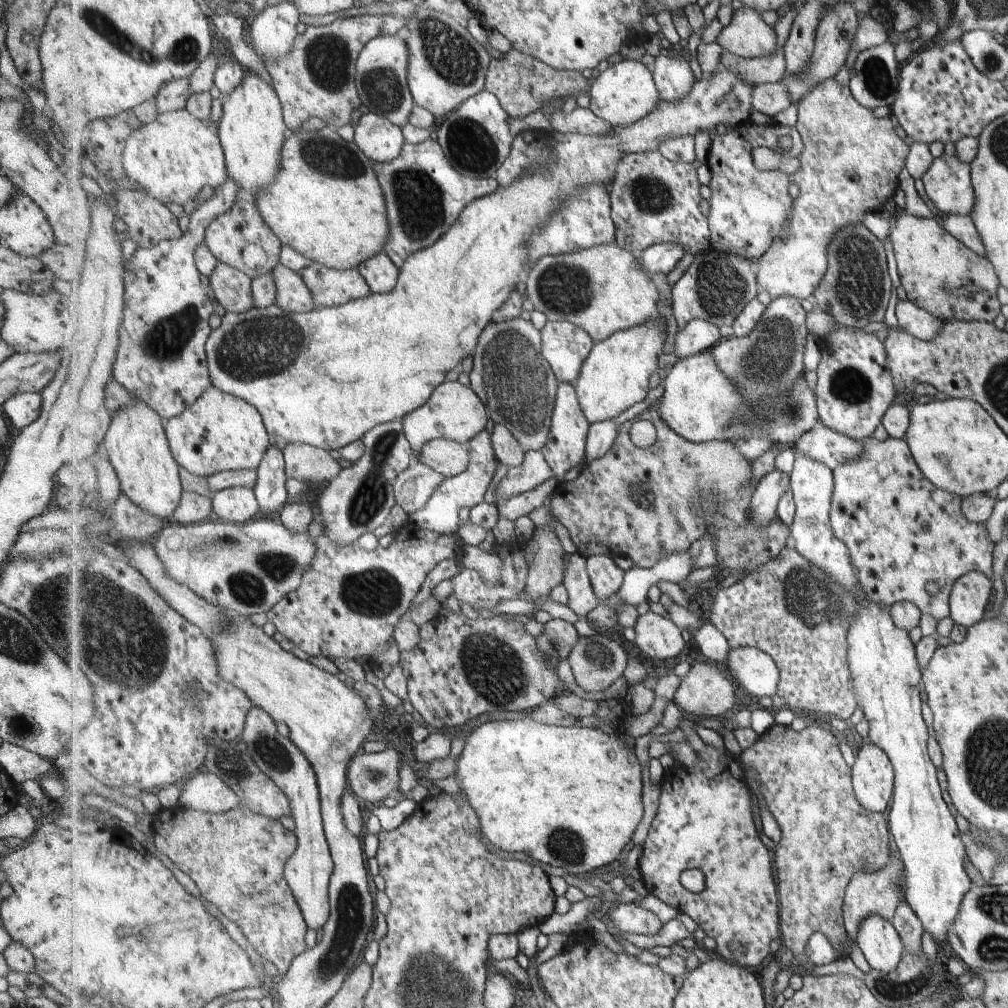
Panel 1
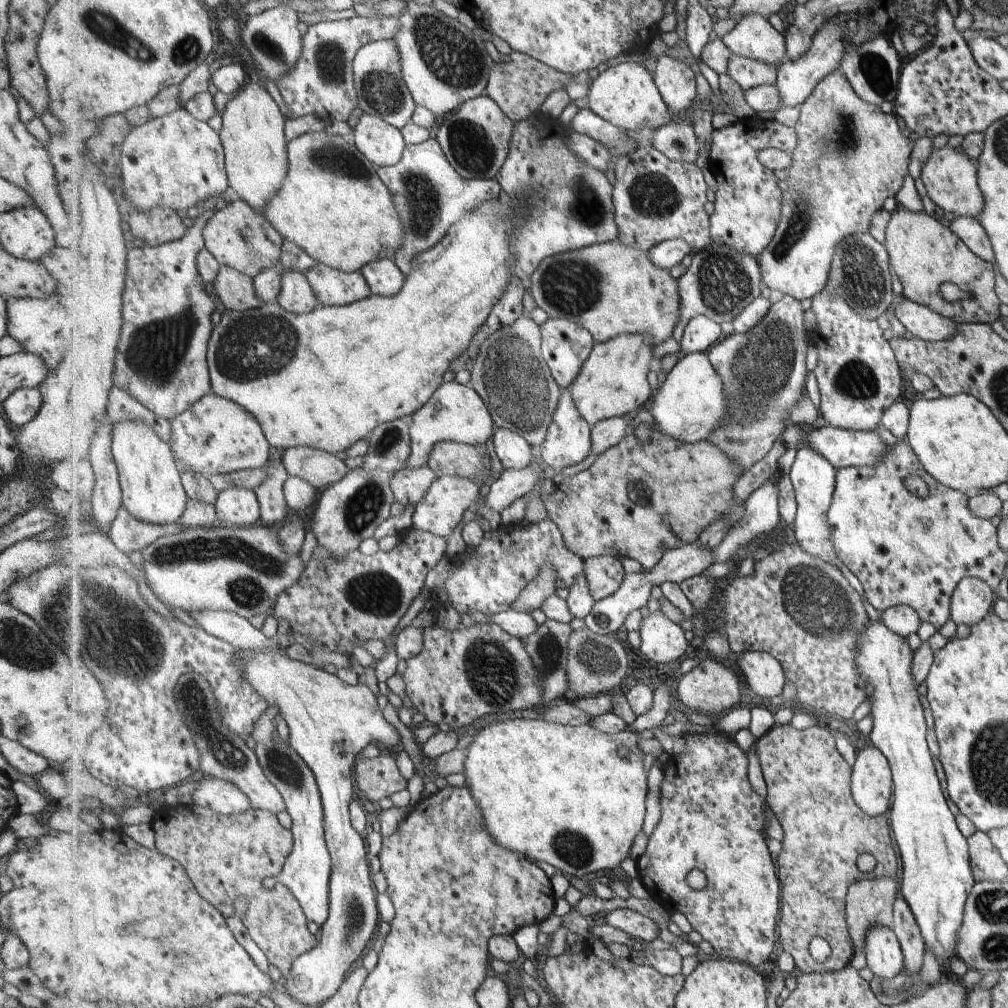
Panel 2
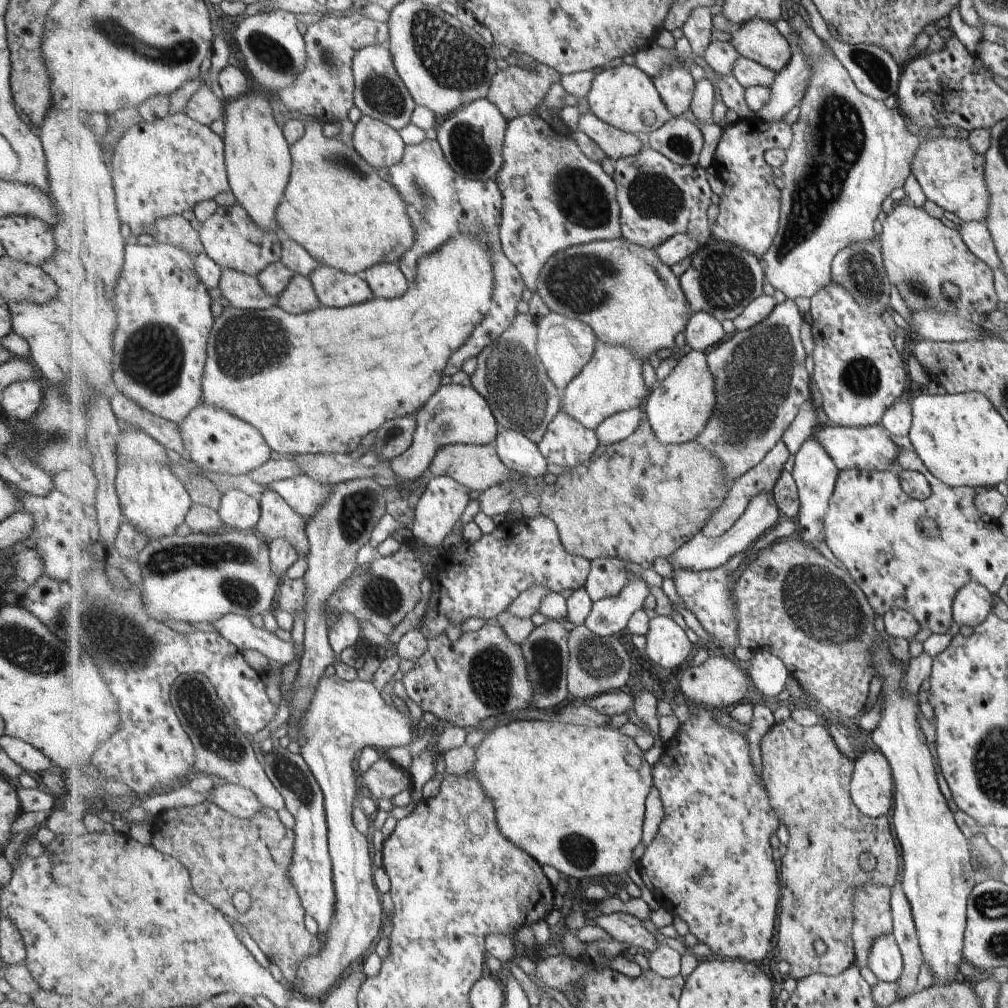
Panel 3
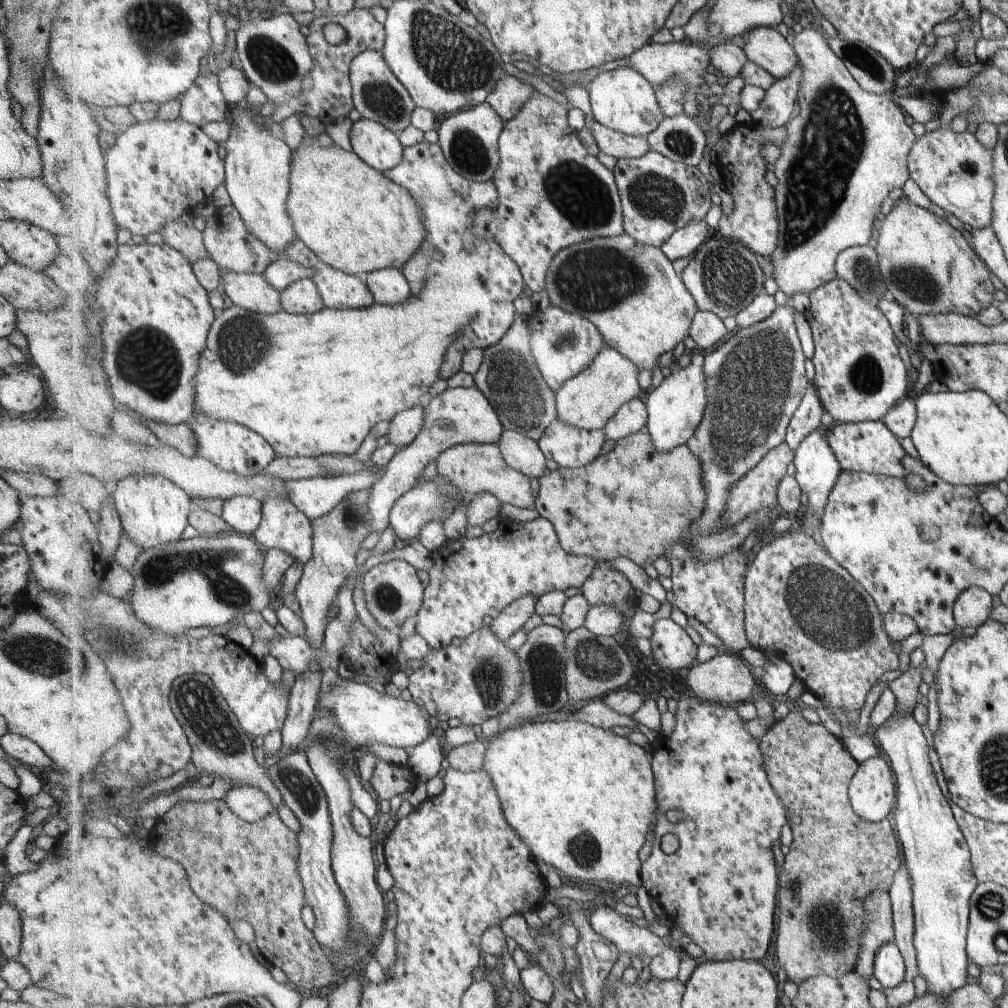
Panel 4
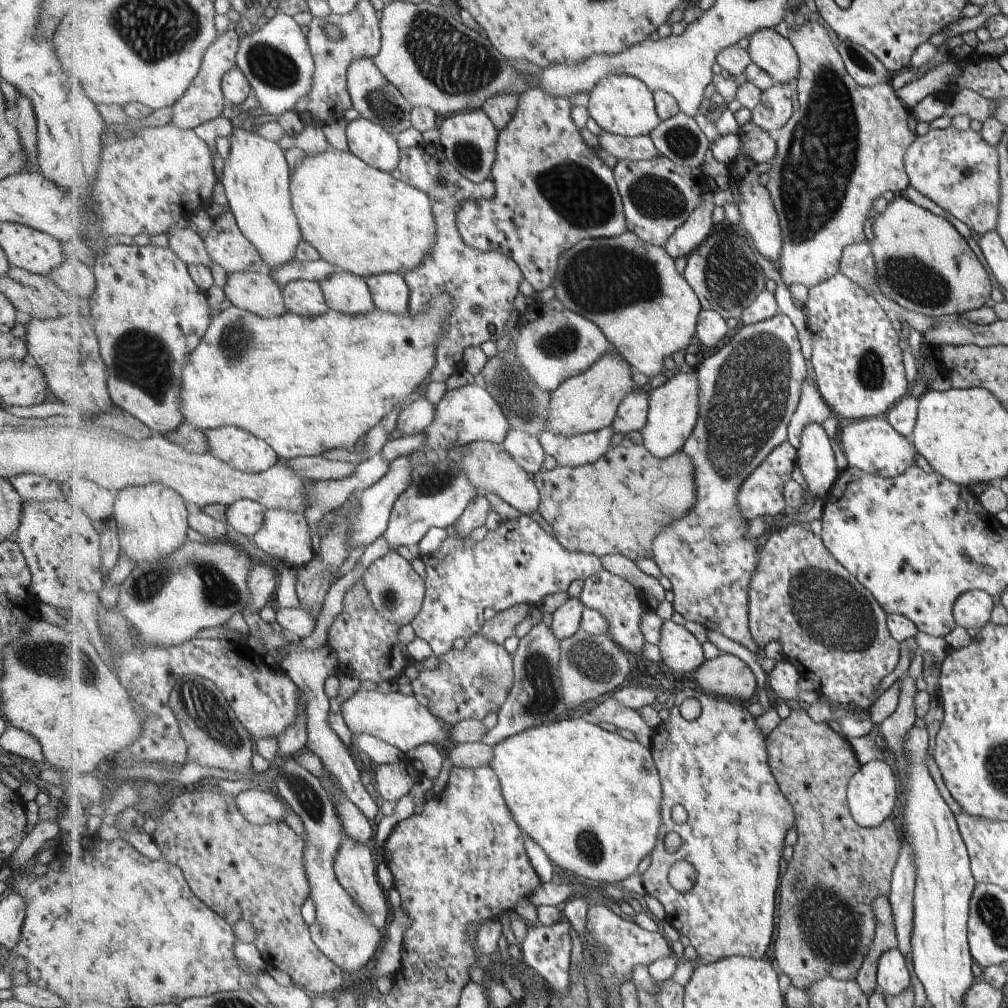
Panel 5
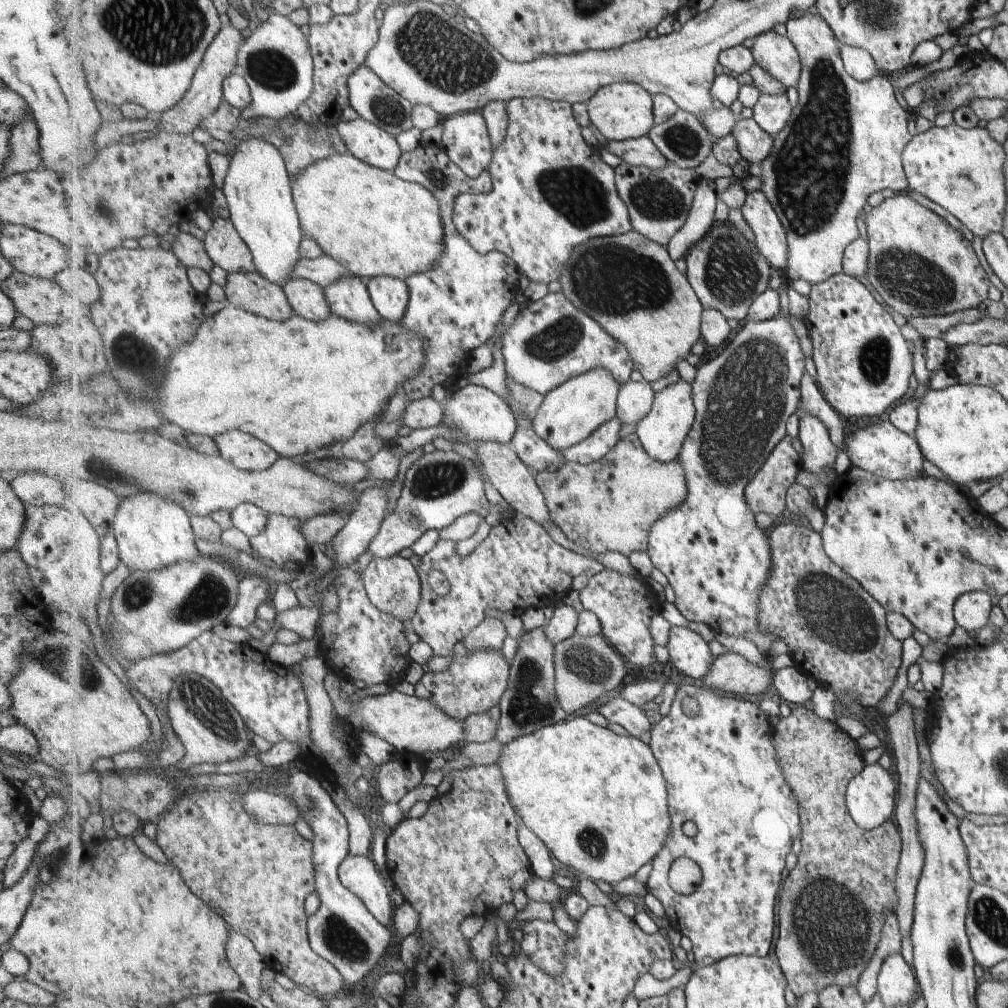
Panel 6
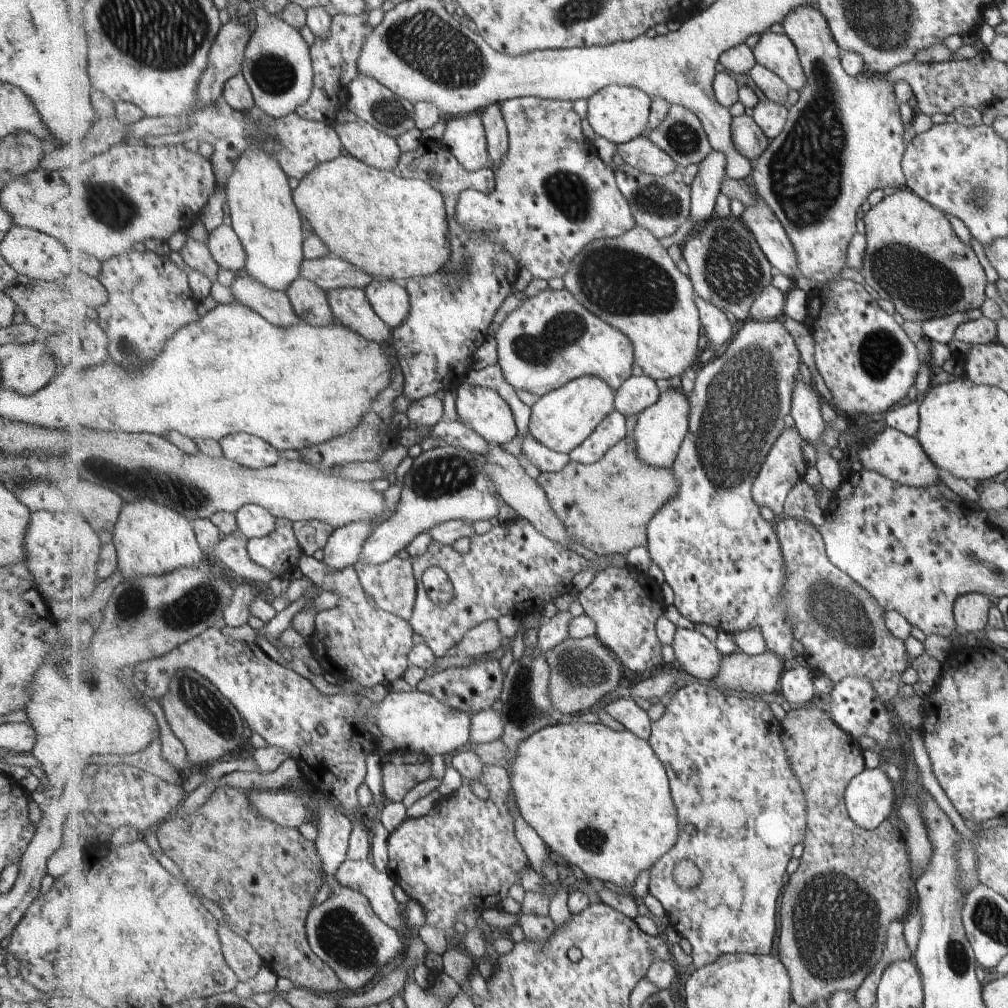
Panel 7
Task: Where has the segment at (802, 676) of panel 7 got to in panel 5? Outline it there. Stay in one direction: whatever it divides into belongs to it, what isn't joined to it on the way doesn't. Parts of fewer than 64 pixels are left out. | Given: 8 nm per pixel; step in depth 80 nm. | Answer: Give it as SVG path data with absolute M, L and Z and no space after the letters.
M785 657L777 661L774 668L768 673L770 691L778 697L784 698L791 705L803 704L810 706L819 702L820 694L813 690L801 692L799 690L799 674L797 667Z

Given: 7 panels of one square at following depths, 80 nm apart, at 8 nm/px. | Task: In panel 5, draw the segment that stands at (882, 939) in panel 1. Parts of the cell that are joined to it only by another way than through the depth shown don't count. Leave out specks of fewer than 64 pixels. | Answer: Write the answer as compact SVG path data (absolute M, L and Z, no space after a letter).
M899 947L888 950L880 958L878 966L878 986L890 995L904 993L911 984L911 970L905 962L905 955Z

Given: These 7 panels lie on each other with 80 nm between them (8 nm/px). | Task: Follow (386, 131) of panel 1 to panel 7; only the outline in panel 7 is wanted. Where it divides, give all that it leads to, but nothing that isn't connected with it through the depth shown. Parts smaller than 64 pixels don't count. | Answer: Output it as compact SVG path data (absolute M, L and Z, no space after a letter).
M361 120L357 122L339 122L335 125L336 131L340 134L340 139L344 144L344 148L355 158L362 160L369 166L384 171L394 171L400 161L402 148L400 143L396 141L390 134L379 130L376 126L371 126Z

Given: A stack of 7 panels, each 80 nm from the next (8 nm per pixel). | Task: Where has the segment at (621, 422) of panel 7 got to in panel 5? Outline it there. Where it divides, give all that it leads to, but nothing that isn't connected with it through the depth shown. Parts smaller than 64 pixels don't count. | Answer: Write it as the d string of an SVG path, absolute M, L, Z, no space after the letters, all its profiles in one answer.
M611 427L597 432L579 433L572 437L543 430L540 441L547 454L550 454L558 465L580 467L590 465L603 458L611 449L614 429Z

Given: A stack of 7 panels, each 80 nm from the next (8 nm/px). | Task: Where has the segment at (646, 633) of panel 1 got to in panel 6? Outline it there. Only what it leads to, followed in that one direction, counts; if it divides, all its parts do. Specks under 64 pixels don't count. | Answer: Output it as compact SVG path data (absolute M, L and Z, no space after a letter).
M676 625L671 627L666 648L675 668L693 678L702 679L717 658L697 632Z

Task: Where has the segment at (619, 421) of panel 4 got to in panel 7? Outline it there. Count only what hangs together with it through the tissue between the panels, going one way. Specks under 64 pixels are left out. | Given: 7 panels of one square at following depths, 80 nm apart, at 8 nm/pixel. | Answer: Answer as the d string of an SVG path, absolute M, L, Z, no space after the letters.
M645 374L632 376L616 392L616 410L625 416L636 416L653 406L662 393L661 387Z

